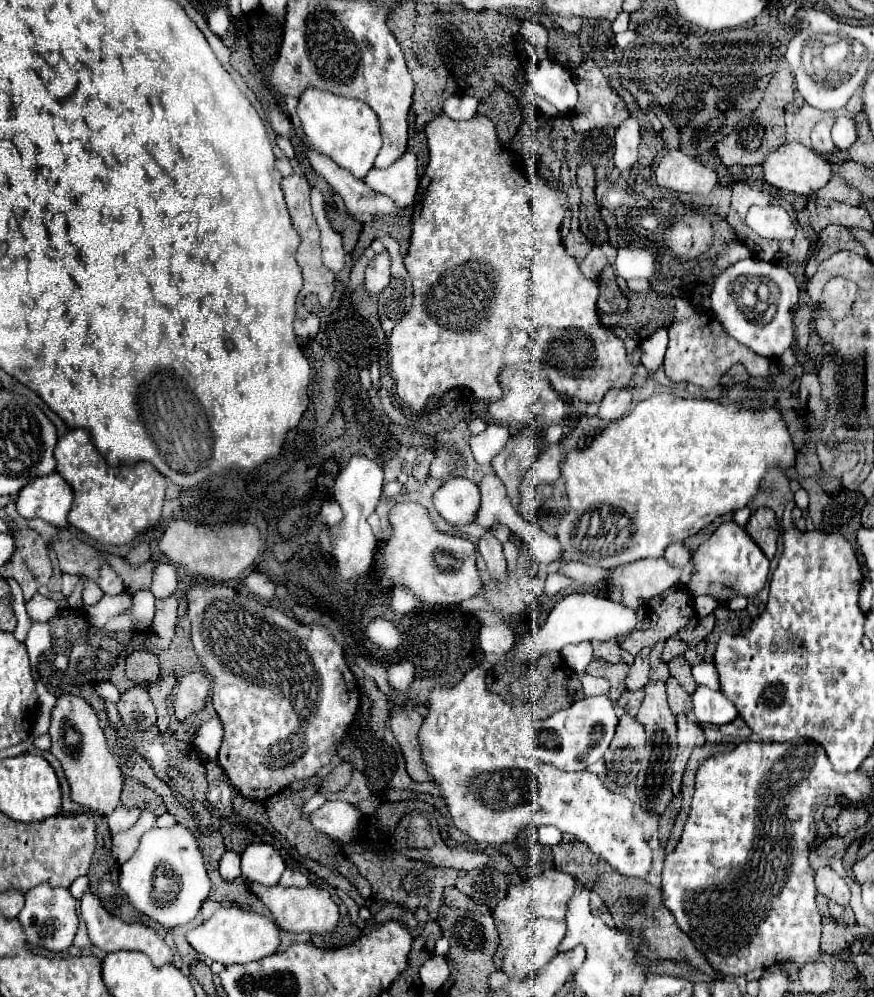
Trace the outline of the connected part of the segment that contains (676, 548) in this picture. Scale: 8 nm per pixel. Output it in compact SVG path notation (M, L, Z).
M676 542L676 544L670 544L666 550L664 550L664 558L670 562L670 566L684 566L688 560L690 560L690 552L686 550L686 546L682 542Z

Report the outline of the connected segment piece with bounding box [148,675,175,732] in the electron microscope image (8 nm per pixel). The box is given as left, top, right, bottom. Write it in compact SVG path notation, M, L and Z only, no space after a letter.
M170 675L162 678L158 684L152 684L148 690L150 690L150 696L152 696L152 702L156 706L156 712L158 712L158 728L162 732L168 730L168 722L170 722L170 710L168 710L168 703L170 695L172 694L175 685L175 677Z

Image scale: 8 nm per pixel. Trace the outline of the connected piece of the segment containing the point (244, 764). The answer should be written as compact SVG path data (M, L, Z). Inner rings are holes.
M192 582L186 590L186 600L194 650L214 680L212 702L224 726L218 764L230 778L230 784L244 798L266 800L296 780L316 776L336 754L360 702L356 678L346 666L344 650L332 632L320 624L300 624L282 610L224 584Z

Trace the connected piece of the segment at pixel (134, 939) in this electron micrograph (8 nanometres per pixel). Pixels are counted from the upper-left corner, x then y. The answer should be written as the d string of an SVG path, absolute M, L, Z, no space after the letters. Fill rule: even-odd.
M90 890L84 892L82 900L80 900L80 914L88 926L88 934L90 934L90 940L94 946L102 948L104 952L118 952L118 950L138 950L138 952L144 952L152 962L154 966L164 966L168 962L172 962L172 950L168 948L168 944L150 928L150 926L144 926L140 922L124 922L120 920L118 916L112 916L100 902L98 896L94 896Z

